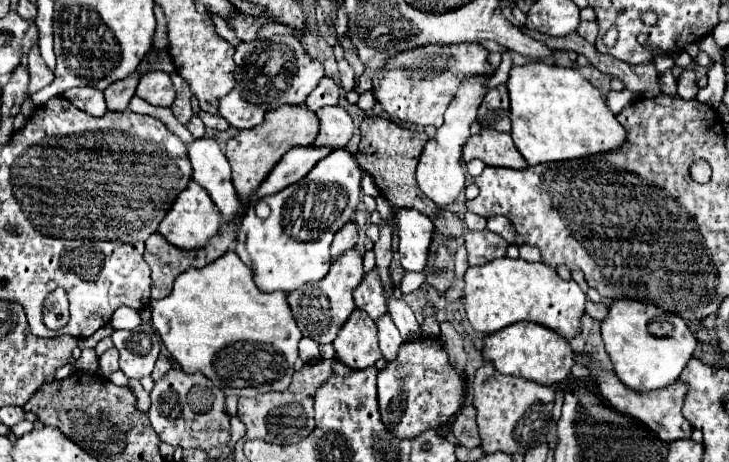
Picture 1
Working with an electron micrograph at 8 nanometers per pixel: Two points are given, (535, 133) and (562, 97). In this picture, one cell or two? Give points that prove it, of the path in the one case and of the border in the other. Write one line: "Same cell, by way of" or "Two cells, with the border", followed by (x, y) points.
Same cell, by way of (546, 113)

